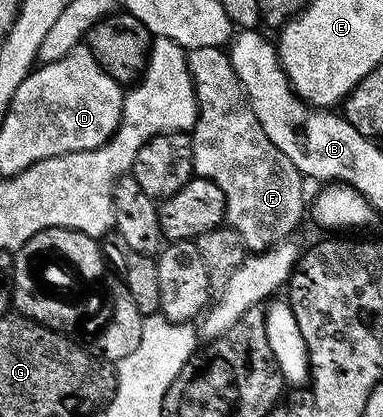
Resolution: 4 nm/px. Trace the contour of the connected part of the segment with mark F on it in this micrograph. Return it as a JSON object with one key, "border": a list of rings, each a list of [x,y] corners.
{"border":[[[198,47],[187,50],[187,54],[196,86],[196,127],[191,130],[195,176],[210,179],[222,187],[224,216],[227,224],[241,236],[245,250],[273,249],[280,242],[289,240],[292,232],[299,227],[300,220],[306,217],[305,178],[298,167],[294,167],[294,163],[290,163],[290,159],[286,159],[286,155],[282,155],[282,151],[278,151],[278,147],[266,139],[266,131],[262,131],[254,115],[252,104],[248,102],[248,96],[244,94],[240,80],[228,61],[227,52],[221,47]]]}

